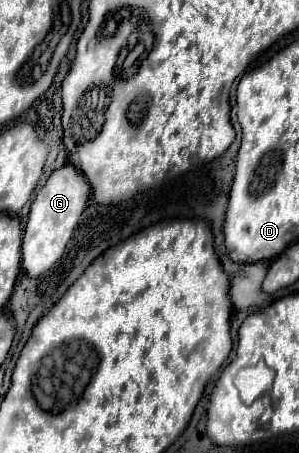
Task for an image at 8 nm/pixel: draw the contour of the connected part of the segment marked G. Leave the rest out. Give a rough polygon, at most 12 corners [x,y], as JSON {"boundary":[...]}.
{"boundary":[[66,163],[32,201],[22,269],[40,277],[64,255],[90,185]]}

